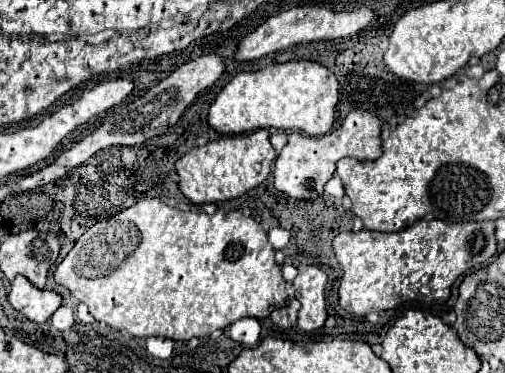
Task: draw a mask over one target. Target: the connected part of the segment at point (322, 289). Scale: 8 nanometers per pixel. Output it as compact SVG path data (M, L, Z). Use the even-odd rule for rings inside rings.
M300 265L298 275L292 281L296 289L296 299L300 301L298 329L302 333L312 333L320 329L328 317L326 313L326 281L328 275L316 265Z

